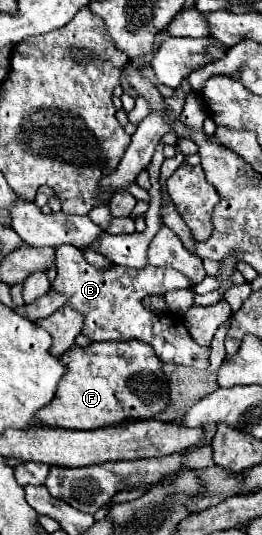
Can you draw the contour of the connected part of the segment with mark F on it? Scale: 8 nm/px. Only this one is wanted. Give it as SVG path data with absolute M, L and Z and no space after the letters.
M121 341L121 343L91 343L89 347L71 347L63 355L59 355L61 363L65 363L67 371L61 377L55 397L51 403L41 407L35 413L37 423L47 427L63 427L63 429L95 429L105 425L117 425L125 419L149 419L161 413L169 403L167 381L161 369L161 361L155 351L149 349L143 341Z

